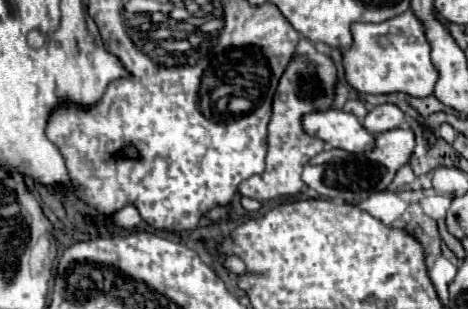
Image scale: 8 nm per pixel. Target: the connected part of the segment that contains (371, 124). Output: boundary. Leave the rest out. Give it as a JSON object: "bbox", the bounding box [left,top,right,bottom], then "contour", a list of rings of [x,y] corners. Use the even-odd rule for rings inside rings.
{"bbox":[362,104,406,134],"contour":[[[382,104],[382,106],[376,106],[376,108],[372,108],[368,112],[368,116],[362,120],[362,126],[370,134],[380,134],[380,132],[386,132],[386,130],[398,128],[404,118],[406,116],[404,116],[404,112],[398,106]]]}

